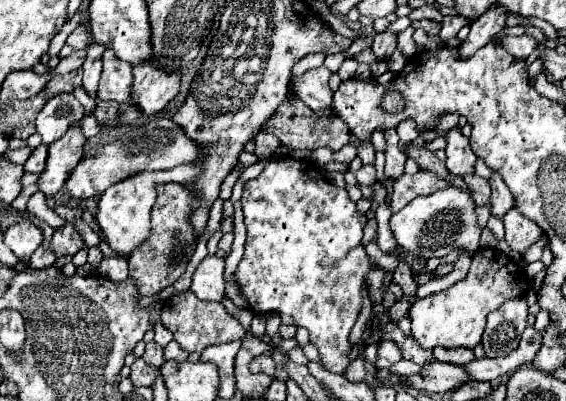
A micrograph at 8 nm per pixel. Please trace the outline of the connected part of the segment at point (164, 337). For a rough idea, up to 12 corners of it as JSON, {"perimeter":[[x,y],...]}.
{"perimeter":[[160,314],[156,318],[154,342],[164,348],[172,340],[170,332],[160,324]]}

